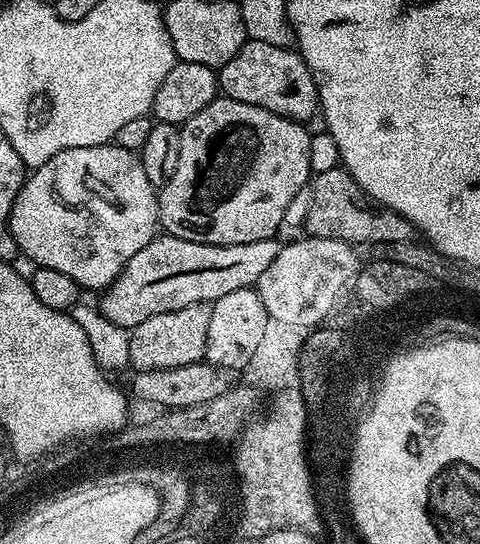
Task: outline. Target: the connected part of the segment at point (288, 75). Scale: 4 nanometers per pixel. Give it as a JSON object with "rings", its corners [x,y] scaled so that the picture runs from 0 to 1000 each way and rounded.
{"rings":[[[517,72],[504,83],[504,90],[496,97],[488,97],[488,105],[479,105],[479,112],[471,112],[467,123],[456,125],[454,160],[477,182],[504,186],[513,193],[538,193],[563,208],[619,222],[642,222],[650,210],[660,210],[667,186],[650,129],[638,119],[623,92],[610,90],[606,85],[558,83],[548,75],[529,72]]]}

